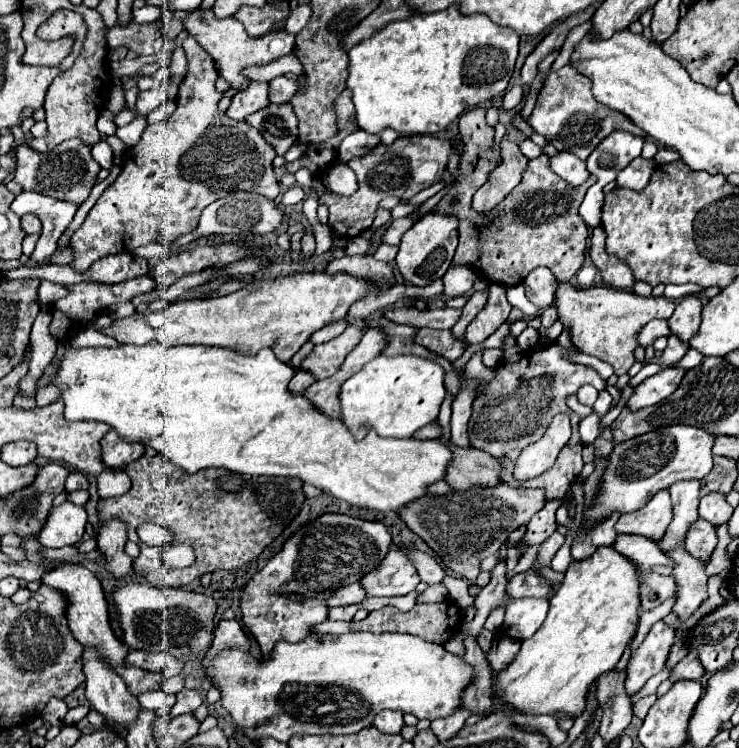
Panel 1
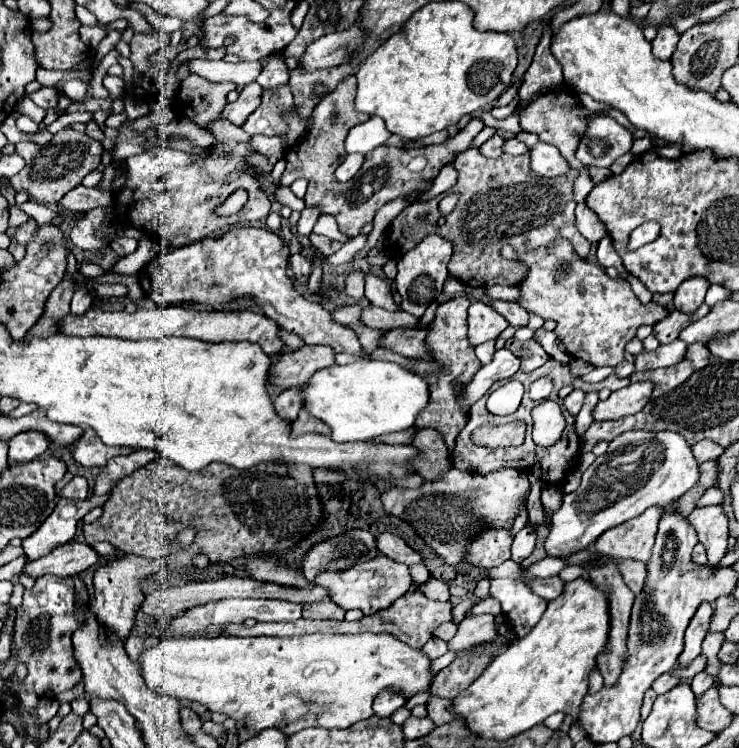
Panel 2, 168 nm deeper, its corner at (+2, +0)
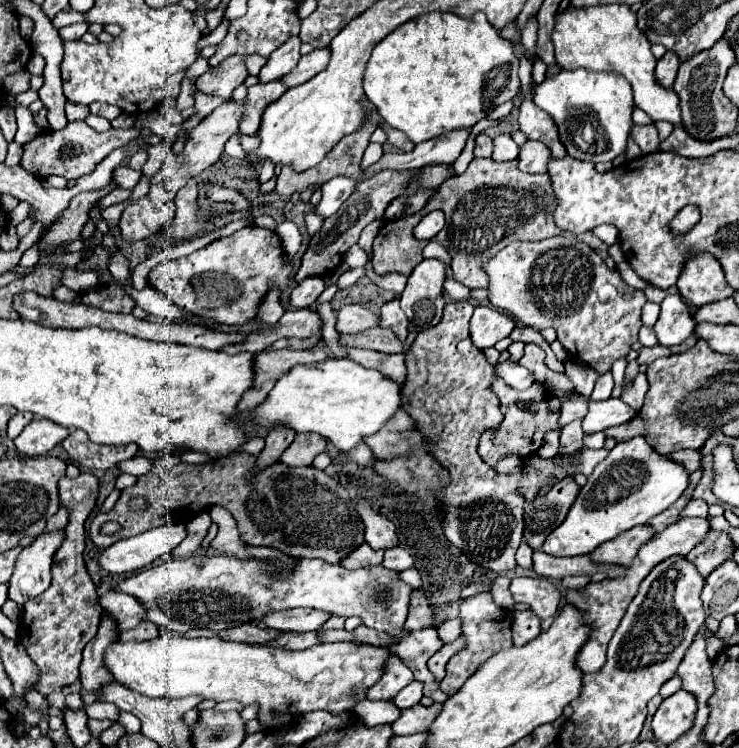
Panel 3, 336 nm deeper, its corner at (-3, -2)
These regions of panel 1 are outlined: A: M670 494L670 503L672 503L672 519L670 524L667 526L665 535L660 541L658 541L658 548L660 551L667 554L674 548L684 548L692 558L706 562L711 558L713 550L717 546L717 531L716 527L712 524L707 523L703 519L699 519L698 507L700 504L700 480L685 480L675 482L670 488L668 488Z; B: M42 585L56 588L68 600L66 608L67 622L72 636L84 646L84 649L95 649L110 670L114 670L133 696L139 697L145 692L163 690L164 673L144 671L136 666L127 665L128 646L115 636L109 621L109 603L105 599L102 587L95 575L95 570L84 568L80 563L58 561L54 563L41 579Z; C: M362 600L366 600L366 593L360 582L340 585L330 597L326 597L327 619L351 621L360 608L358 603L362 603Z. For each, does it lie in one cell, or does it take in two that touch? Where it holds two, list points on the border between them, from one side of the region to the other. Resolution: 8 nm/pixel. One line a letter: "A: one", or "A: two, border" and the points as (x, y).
A: two, border (698, 519), (687, 530), (683, 540), (684, 544)
B: one
C: two, border (357, 605), (353, 603), (328, 607)

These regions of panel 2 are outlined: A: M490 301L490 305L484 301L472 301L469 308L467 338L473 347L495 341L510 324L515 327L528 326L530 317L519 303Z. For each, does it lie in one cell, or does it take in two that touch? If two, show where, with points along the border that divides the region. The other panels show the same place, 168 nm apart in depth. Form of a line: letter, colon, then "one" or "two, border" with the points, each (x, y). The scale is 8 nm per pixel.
A: two, border (489, 305), (499, 314), (509, 324)

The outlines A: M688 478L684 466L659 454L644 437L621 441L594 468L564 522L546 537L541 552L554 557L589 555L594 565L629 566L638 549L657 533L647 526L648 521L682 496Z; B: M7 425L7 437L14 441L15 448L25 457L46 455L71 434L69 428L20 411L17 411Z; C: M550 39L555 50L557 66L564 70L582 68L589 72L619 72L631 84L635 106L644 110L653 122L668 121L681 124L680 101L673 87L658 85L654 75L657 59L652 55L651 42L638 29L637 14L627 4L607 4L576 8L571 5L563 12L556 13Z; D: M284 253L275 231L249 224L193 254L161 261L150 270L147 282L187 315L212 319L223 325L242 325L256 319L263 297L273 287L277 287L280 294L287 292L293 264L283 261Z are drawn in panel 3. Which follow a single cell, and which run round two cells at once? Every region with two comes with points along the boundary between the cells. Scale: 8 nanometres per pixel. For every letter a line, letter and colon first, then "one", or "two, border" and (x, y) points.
A: two, border (646, 525), (634, 525), (611, 540), (601, 544), (588, 554)
B: two, border (35, 418), (19, 432), (14, 440)
C: one
D: one

